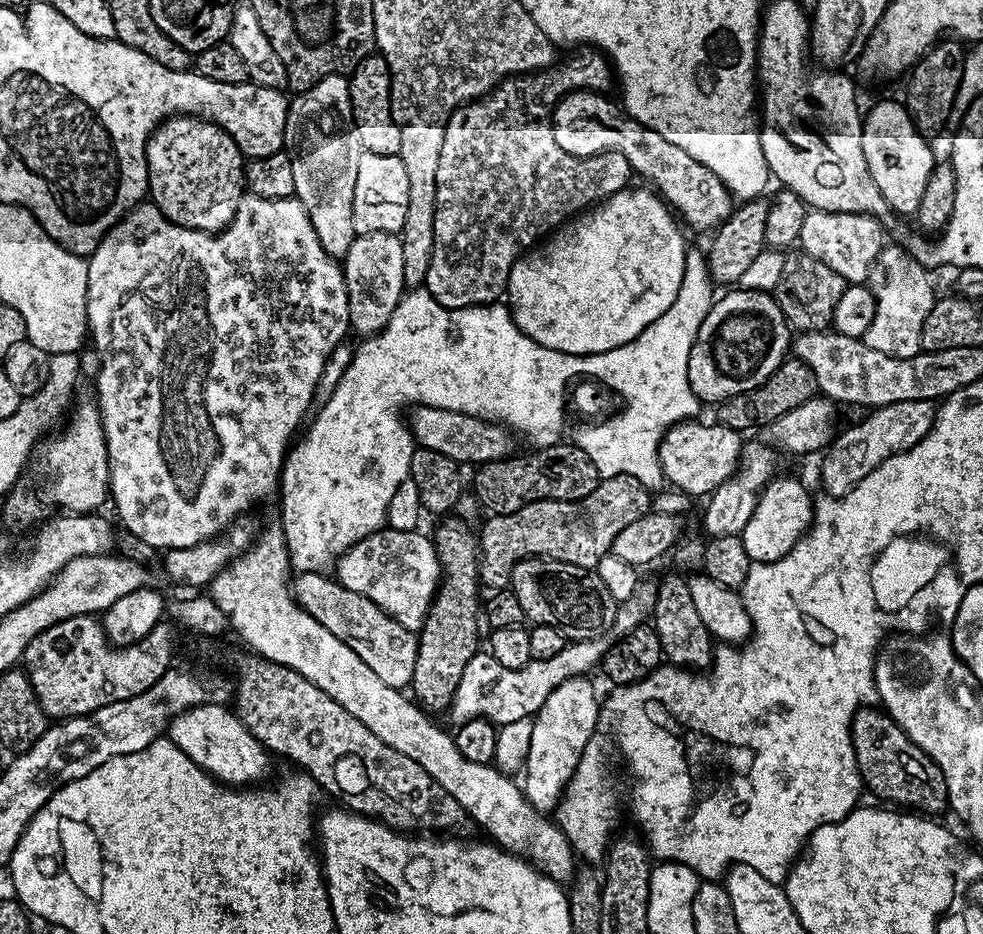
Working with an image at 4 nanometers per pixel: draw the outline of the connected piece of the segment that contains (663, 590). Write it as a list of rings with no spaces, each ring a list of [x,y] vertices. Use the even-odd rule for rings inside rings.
[[[683,575],[664,576],[655,585],[656,601],[650,613],[651,627],[656,629],[665,657],[673,665],[689,670],[704,670],[714,659],[714,637],[694,607],[690,586]]]

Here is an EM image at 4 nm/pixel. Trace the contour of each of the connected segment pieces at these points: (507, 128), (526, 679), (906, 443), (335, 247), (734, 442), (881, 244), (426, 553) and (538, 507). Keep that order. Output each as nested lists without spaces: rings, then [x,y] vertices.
[[[599,50],[584,51],[588,52],[580,52],[577,56],[570,57],[565,64],[557,63],[551,68],[545,68],[538,72],[509,76],[508,79],[500,81],[488,95],[481,96],[479,100],[469,100],[461,104],[459,108],[455,108],[452,117],[447,120],[446,130],[442,138],[442,154],[438,154],[438,170],[436,171],[438,194],[436,195],[436,209],[434,210],[434,250],[430,258],[430,270],[426,270],[426,278],[423,282],[423,287],[427,288],[429,294],[443,308],[475,308],[499,301],[505,295],[508,287],[508,275],[520,255],[529,251],[537,241],[547,237],[549,233],[559,228],[561,224],[571,220],[573,216],[591,209],[599,204],[601,200],[607,200],[615,192],[620,192],[623,188],[629,187],[631,180],[628,179],[633,179],[634,173],[630,162],[622,154],[603,152],[597,156],[575,156],[566,150],[562,150],[562,146],[558,146],[558,142],[554,142],[552,111],[555,110],[559,100],[564,99],[569,92],[608,90],[604,88],[614,84],[614,68],[608,57]]]
[[[603,639],[578,640],[565,643],[562,654],[554,654],[554,658],[531,660],[518,670],[506,670],[487,650],[478,650],[470,662],[466,662],[466,670],[462,670],[462,678],[458,688],[454,690],[454,698],[450,705],[453,725],[465,724],[468,720],[489,720],[491,724],[501,726],[516,722],[526,717],[535,717],[536,711],[546,702],[557,686],[575,676],[587,677],[592,667],[599,665],[604,659],[606,647]]]
[[[919,400],[918,402],[890,402],[890,406],[882,406],[881,408],[871,409],[867,413],[868,416],[861,424],[852,424],[848,429],[837,431],[833,436],[831,444],[828,445],[823,453],[824,461],[820,464],[820,480],[824,483],[823,491],[830,496],[845,496],[850,494],[850,490],[854,490],[854,486],[858,482],[862,482],[862,478],[866,478],[866,474],[870,474],[879,464],[886,462],[886,458],[896,456],[900,452],[910,450],[914,446],[918,446],[918,442],[922,442],[922,438],[926,438],[926,434],[936,424],[936,414],[938,408],[931,400]]]
[[[336,73],[327,76],[310,90],[301,92],[291,99],[284,127],[283,149],[290,158],[290,166],[294,170],[295,199],[299,200],[306,210],[310,226],[314,226],[314,234],[318,234],[318,242],[322,244],[322,250],[326,250],[326,254],[330,257],[342,258],[357,237],[352,210],[354,182],[358,180],[358,158],[363,152],[361,138],[353,122],[348,79],[345,75]]]
[[[683,422],[672,425],[660,440],[660,464],[663,472],[663,479],[673,484],[676,488],[681,488],[684,492],[689,492],[692,496],[707,497],[720,484],[729,480],[732,473],[738,467],[738,457],[742,447],[741,433],[734,428],[727,428],[719,422],[712,424],[696,424],[700,422]]]
[[[810,210],[806,222],[802,222],[799,247],[814,258],[826,262],[830,270],[842,274],[848,284],[864,284],[872,273],[872,263],[886,246],[884,228],[879,219],[866,214],[846,214],[845,212],[817,212]]]
[[[389,527],[370,534],[343,552],[340,559],[335,561],[335,568],[335,579],[343,588],[365,596],[390,614],[394,622],[414,633],[419,633],[424,625],[442,575],[436,545],[429,537],[427,540],[420,530],[402,532]]]
[[[606,477],[581,500],[539,500],[514,510],[514,514],[489,515],[488,521],[478,528],[481,585],[488,590],[507,589],[514,566],[533,558],[561,560],[595,570],[600,559],[611,553],[618,533],[626,530],[630,522],[648,515],[652,498],[653,493],[637,478]]]

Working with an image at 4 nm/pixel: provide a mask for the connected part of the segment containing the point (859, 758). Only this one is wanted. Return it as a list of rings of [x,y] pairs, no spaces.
[[[861,706],[852,719],[852,745],[863,787],[880,799],[877,801],[904,810],[915,810],[932,818],[939,817],[936,816],[939,812],[947,813],[948,791],[942,770],[892,721],[891,716],[876,710],[872,706]]]

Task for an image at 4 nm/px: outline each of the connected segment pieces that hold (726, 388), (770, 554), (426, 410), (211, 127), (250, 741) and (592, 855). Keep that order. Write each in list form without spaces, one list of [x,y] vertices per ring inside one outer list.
[[[740,286],[725,292],[728,293],[721,300],[719,297],[706,314],[706,322],[698,326],[698,338],[694,338],[688,359],[692,392],[697,400],[711,406],[754,390],[766,382],[790,352],[790,325],[771,291]]]
[[[780,474],[772,479],[761,492],[758,506],[754,506],[754,514],[750,514],[750,522],[746,522],[744,531],[739,535],[752,563],[774,562],[790,554],[812,525],[813,511],[813,497],[808,497],[807,490],[794,477]]]
[[[425,404],[415,405],[411,412],[412,417],[409,415],[406,423],[413,441],[426,450],[438,450],[438,454],[446,454],[446,458],[455,460],[461,466],[479,466],[495,460],[507,460],[513,451],[513,433],[503,424],[459,413],[458,410],[446,410]]]
[[[183,114],[173,115],[171,118],[164,121],[151,136],[148,137],[146,145],[146,155],[148,158],[148,191],[151,203],[155,204],[156,208],[169,220],[171,224],[177,224],[183,228],[197,228],[200,232],[221,232],[227,224],[232,221],[234,214],[238,210],[238,202],[242,195],[242,189],[245,187],[244,166],[246,157],[240,151],[240,147],[234,142],[234,138],[230,138],[228,132],[222,131],[217,124],[211,120],[202,120],[199,116],[185,116]]]
[[[199,704],[172,717],[167,739],[174,741],[199,768],[225,786],[252,786],[264,776],[269,753],[256,741],[254,734],[236,717],[231,707],[222,704]]]
[[[599,739],[589,740],[586,750],[576,767],[576,773],[570,778],[567,788],[564,789],[564,795],[561,796],[558,805],[558,823],[564,831],[568,841],[572,843],[572,851],[577,857],[586,859],[588,862],[603,861],[608,851],[610,841],[613,839],[612,827],[616,824],[616,792],[608,785],[608,768],[604,765],[604,748],[599,744]]]

